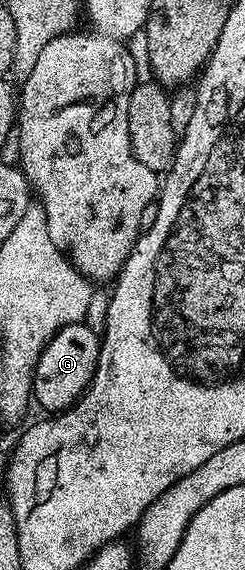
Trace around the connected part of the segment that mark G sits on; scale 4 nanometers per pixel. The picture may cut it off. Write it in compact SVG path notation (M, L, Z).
M88 322L67 324L42 350L32 375L31 395L45 408L45 413L59 414L83 396L96 373L101 337Z

